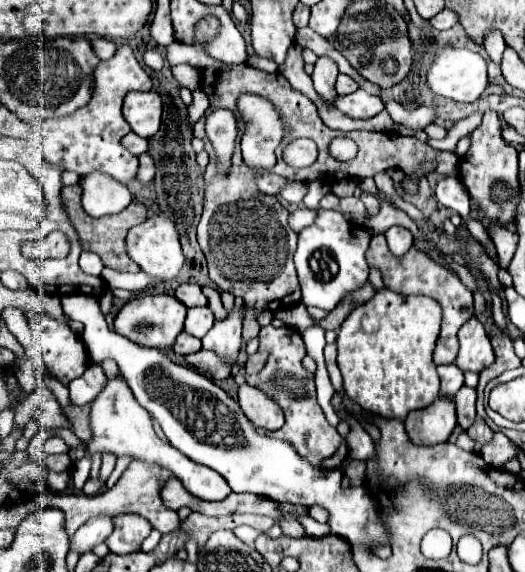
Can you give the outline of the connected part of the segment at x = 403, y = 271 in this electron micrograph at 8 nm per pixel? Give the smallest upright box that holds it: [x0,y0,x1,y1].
[365,234,473,364]

